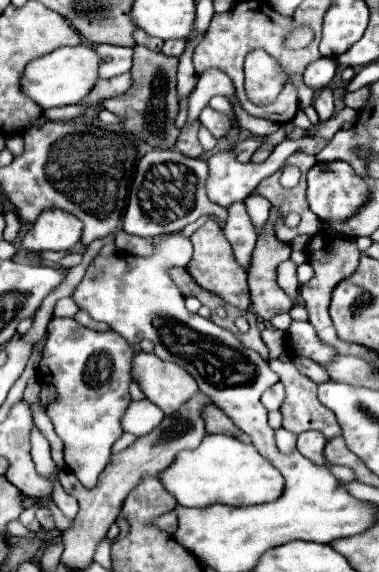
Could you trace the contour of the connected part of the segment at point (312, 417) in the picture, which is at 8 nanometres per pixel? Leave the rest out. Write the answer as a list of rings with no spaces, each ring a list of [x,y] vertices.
[[[271,360],[269,362],[271,370],[281,378],[283,386],[285,386],[285,400],[281,404],[281,414],[283,414],[283,428],[293,432],[293,434],[301,434],[307,430],[317,430],[321,432],[327,440],[335,438],[341,434],[341,426],[337,424],[333,412],[329,408],[325,408],[319,398],[317,398],[317,384],[313,380],[309,380],[307,376],[303,376],[293,360]]]

